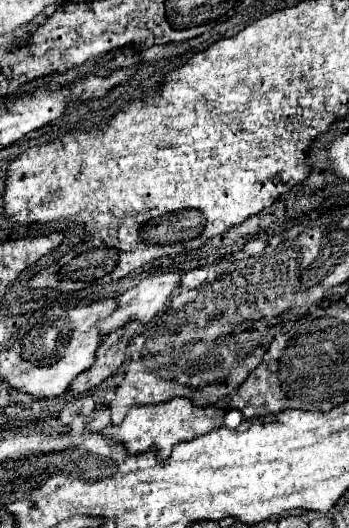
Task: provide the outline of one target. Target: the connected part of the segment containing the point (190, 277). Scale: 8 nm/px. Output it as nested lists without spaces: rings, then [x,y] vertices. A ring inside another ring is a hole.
[[[197,268],[188,271],[181,279],[183,288],[192,290],[199,287],[207,279],[207,271],[204,268]]]

